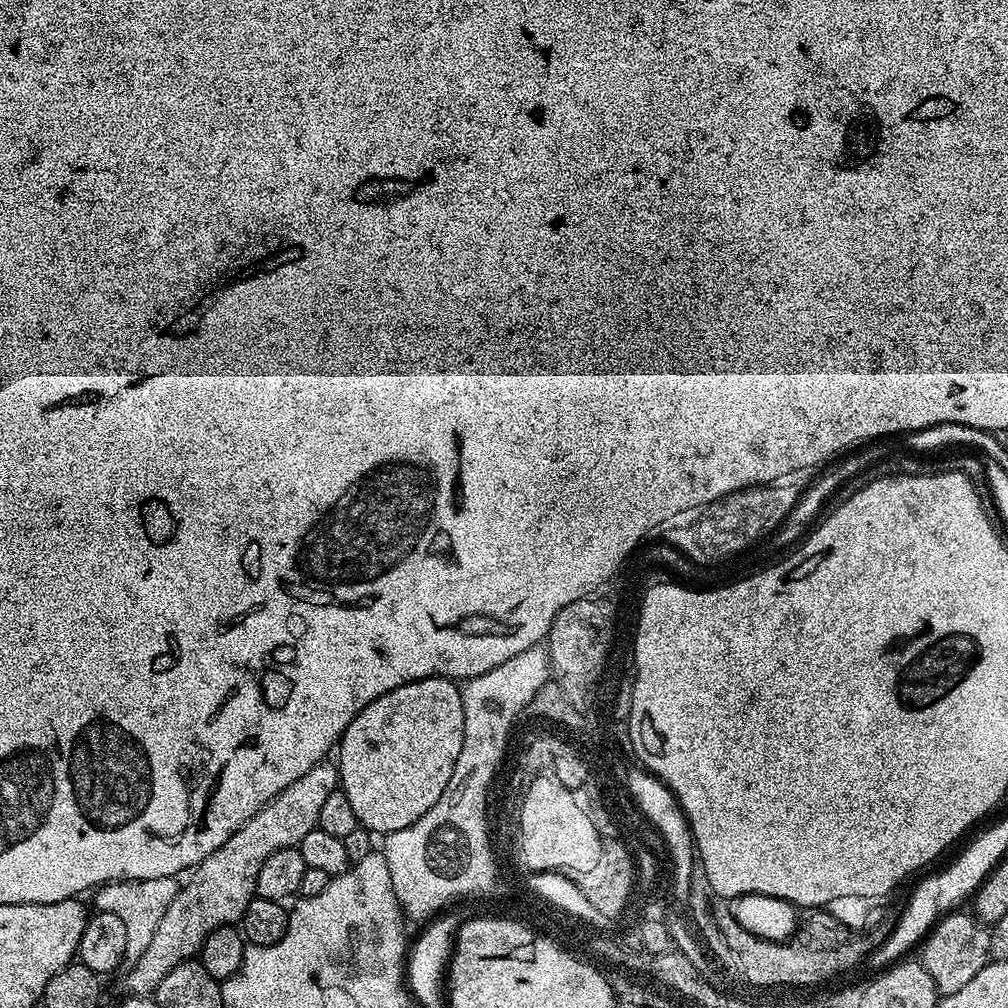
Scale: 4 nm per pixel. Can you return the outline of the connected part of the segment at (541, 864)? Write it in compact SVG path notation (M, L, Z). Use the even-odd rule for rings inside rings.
M538 781L536 788L528 791L528 804L524 804L523 857L527 857L524 868L533 869L533 873L536 874L542 872L579 874L591 870L598 863L598 854L602 854L602 842L594 822L590 822L590 813L580 812L580 808L576 808L576 804L572 804L572 796L568 796L568 791L556 785L554 781Z

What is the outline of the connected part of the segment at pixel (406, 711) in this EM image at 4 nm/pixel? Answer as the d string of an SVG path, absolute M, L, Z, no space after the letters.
M441 676L415 680L382 694L382 698L370 702L370 706L362 709L350 726L346 726L338 741L339 787L346 798L350 798L357 821L369 832L387 834L406 830L406 826L418 822L418 818L442 798L442 790L446 790L446 782L450 782L450 774L454 774L454 762L458 762L458 754L462 754L464 715L460 690L457 681Z

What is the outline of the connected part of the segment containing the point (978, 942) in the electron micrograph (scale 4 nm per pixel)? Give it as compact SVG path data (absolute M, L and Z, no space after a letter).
M953 910L940 916L919 945L918 962L934 978L934 986L941 997L958 993L966 983L990 961L990 928L975 915Z

